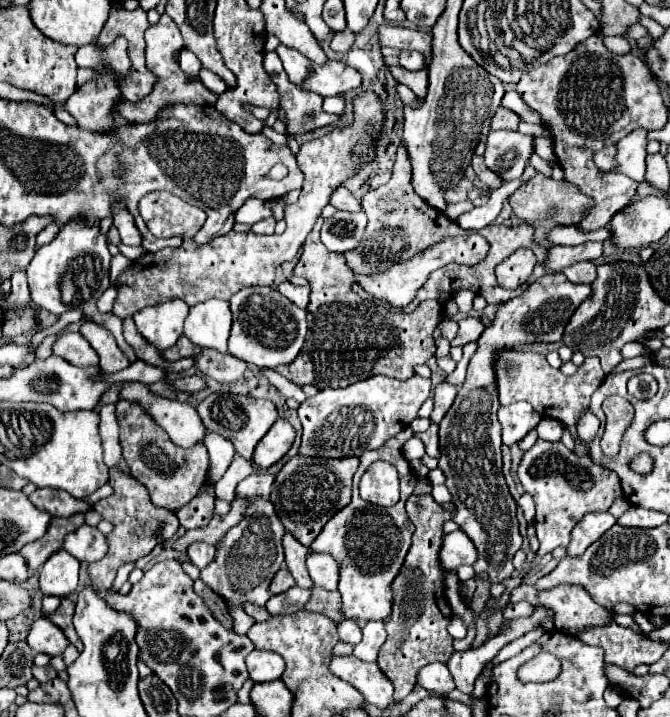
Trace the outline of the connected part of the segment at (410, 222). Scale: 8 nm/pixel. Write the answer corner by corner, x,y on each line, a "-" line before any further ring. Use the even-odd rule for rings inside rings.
403,142
397,148
397,160
393,166
391,180
363,196
363,212
369,218
365,228
367,240
359,244
359,248
343,254
347,260
347,266
353,272
361,266
365,266
365,274
383,272
393,262
409,260
413,254
417,254
417,250
425,250
427,244
441,240
441,236
445,234
453,236
455,224
451,222
441,224
445,222
443,212
439,212
437,208
431,208
421,196
417,196
415,188
411,188
411,162
407,160
407,148
403,148

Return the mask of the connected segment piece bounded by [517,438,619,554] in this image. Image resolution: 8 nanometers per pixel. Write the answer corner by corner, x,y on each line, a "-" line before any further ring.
537,438
531,450
527,450
517,468
523,490
533,496
537,506
535,530
541,542
539,554
547,554
557,546
567,546
573,526
589,512
605,512
615,500
613,488
619,478
615,472
593,464
591,458
581,458
563,442
547,442

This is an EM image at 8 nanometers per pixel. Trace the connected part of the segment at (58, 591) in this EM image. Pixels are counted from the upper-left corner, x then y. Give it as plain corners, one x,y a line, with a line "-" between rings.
67,550
55,552
39,570
39,588
43,594
69,596
77,588
79,580
79,560

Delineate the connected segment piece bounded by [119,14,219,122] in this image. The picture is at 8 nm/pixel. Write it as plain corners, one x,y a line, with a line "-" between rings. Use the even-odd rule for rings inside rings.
163,14
161,20
157,24
153,24
147,32
145,32
145,40
147,40
147,66
153,70
153,74
159,78
153,92
149,96
145,96
141,102
131,104
127,100
123,100
119,104
119,114
127,120
127,122
155,122
155,116
159,116
159,112
163,108
175,106
175,104
199,104
199,106
213,106
219,100
219,94
207,90
199,80
189,80
179,64
173,58
175,50
183,48
183,38
179,34
177,24

